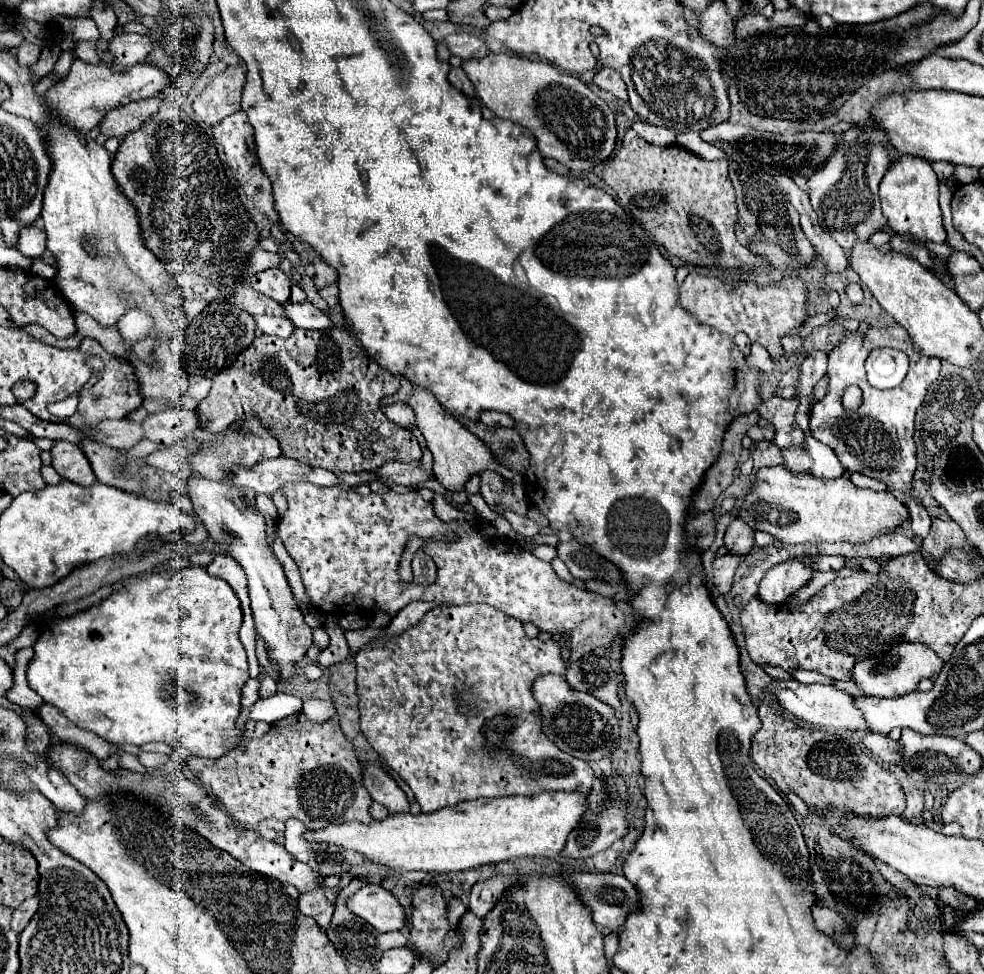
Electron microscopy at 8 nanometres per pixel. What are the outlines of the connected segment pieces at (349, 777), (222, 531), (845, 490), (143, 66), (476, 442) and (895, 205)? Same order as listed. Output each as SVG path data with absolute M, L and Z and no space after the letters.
M294 713L272 723L270 731L260 739L242 739L234 749L218 759L192 757L188 759L188 765L202 781L202 785L206 785L224 803L228 813L232 813L244 827L252 827L264 819L278 819L284 823L288 819L298 819L312 831L352 821L360 821L364 825L372 823L372 799L360 781L362 765L356 757L354 745L340 729L338 715L330 717L324 723L314 723L306 719L304 713Z
M192 477L188 481L188 491L194 505L194 513L204 523L208 535L216 543L226 543L226 555L240 563L240 567L244 569L248 577L248 591L258 635L264 639L270 663L278 669L280 679L290 681L296 673L296 663L306 655L312 643L312 629L304 623L302 613L296 609L282 565L274 557L272 549L266 547L266 523L252 505L256 495L232 489L232 481L208 483L200 477Z
M784 465L778 467L762 467L756 473L756 481L750 489L750 493L742 501L740 515L746 525L750 525L756 531L770 533L782 543L822 543L822 541L868 541L874 535L890 533L894 531L904 519L908 519L908 509L902 501L898 501L888 491L872 491L872 489L858 489L852 485L850 479L838 477L832 481L820 481L812 475L792 475Z
M74 57L68 77L64 77L60 83L56 83L44 95L44 99L50 103L50 109L62 121L68 121L68 125L78 127L82 133L90 133L100 123L100 117L104 117L108 113L108 109L122 107L130 101L160 97L160 93L170 87L170 83L172 83L170 73L166 73L164 69L160 69L148 61L134 63L134 65L126 67L126 71L118 71L104 63L92 65L92 63L86 63L78 57Z
M412 383L412 393L408 397L408 401L402 401L404 405L408 405L414 415L416 415L416 427L420 429L420 433L426 439L428 449L434 455L434 475L436 479L452 491L458 491L464 487L464 483L470 479L472 473L480 473L484 469L490 469L508 479L513 484L525 484L524 477L516 472L511 471L502 465L498 465L492 457L492 453L486 449L486 445L474 435L470 433L458 419L454 419L452 415L446 413L446 409L442 407L442 403L438 401L438 397L424 385L414 385Z
M902 155L900 159L896 159L880 181L882 213L888 221L888 227L896 233L908 233L936 243L944 243L946 231L938 205L938 183L940 181L928 161L914 155Z

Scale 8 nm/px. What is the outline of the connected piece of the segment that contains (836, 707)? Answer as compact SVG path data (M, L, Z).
M772 679L764 685L764 689L776 699L776 703L790 713L792 717L814 725L814 727L840 727L840 729L860 729L864 731L864 719L860 717L860 711L852 707L852 697L844 691L834 689L832 685L804 685L794 679L784 681L784 679Z

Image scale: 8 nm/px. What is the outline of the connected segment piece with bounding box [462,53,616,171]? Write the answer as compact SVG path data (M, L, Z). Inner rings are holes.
M508 53L468 59L462 63L462 69L474 83L482 105L494 111L496 117L530 129L544 157L560 161L570 171L586 171L612 153L616 143L614 113L582 79L558 73L556 67L544 61L530 61Z

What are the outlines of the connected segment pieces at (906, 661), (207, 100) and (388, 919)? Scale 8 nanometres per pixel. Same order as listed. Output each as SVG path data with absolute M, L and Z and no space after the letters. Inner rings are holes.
M900 643L896 649L886 653L886 657L866 659L854 665L852 669L852 681L862 689L864 695L872 697L902 697L904 693L912 693L920 679L932 677L934 673L940 673L944 661L928 647L920 643Z
M240 65L228 67L224 73L216 75L212 83L201 91L192 103L194 111L202 119L202 121L199 119L194 121L198 121L206 129L206 133L212 137L216 151L218 144L211 133L212 125L240 111L240 97L242 97L244 85L246 85L246 71Z
M364 885L358 889L350 897L348 909L380 933L402 931L406 927L404 907L388 889L380 885Z

